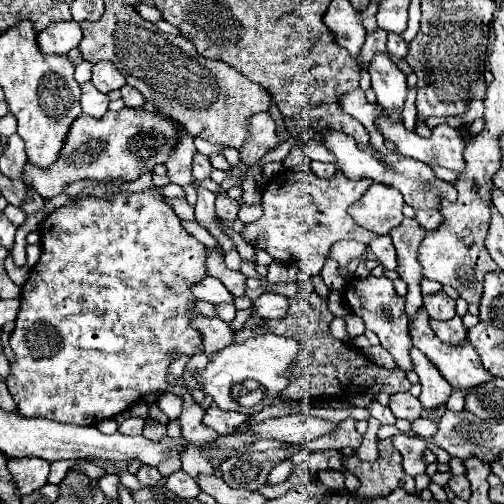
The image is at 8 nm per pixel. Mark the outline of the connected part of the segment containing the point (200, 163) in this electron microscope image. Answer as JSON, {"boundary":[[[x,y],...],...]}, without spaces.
{"boundary":[[[196,154],[194,156],[194,178],[196,180],[204,180],[204,178],[210,176],[210,172],[212,172],[212,164],[210,164],[208,156]]]}

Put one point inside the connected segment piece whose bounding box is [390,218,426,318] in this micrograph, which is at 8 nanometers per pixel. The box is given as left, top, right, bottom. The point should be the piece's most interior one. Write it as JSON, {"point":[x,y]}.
{"point":[407,237]}

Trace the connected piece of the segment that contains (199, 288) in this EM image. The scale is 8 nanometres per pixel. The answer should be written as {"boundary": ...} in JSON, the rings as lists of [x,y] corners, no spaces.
{"boundary":[[[206,276],[202,282],[194,284],[192,286],[192,294],[198,300],[212,302],[212,304],[222,304],[222,302],[234,304],[234,300],[236,300],[236,296],[232,296],[230,290],[218,278],[214,278],[214,276]]]}

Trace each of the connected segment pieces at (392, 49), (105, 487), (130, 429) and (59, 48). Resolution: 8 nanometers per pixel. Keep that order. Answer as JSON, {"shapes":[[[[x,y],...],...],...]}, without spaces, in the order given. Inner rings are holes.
{"shapes":[[[[388,34],[388,42],[386,42],[386,50],[390,56],[396,58],[404,58],[410,50],[410,44],[400,36],[400,34]]],[[[106,474],[106,476],[100,478],[98,486],[100,486],[100,490],[102,490],[106,496],[118,500],[118,482],[120,482],[120,480],[118,480],[116,474]]],[[[126,418],[122,426],[118,426],[118,432],[136,436],[136,434],[142,434],[142,428],[144,428],[144,418]]],[[[56,22],[38,34],[38,48],[42,54],[66,56],[72,48],[78,48],[82,30],[78,22]]]]}

